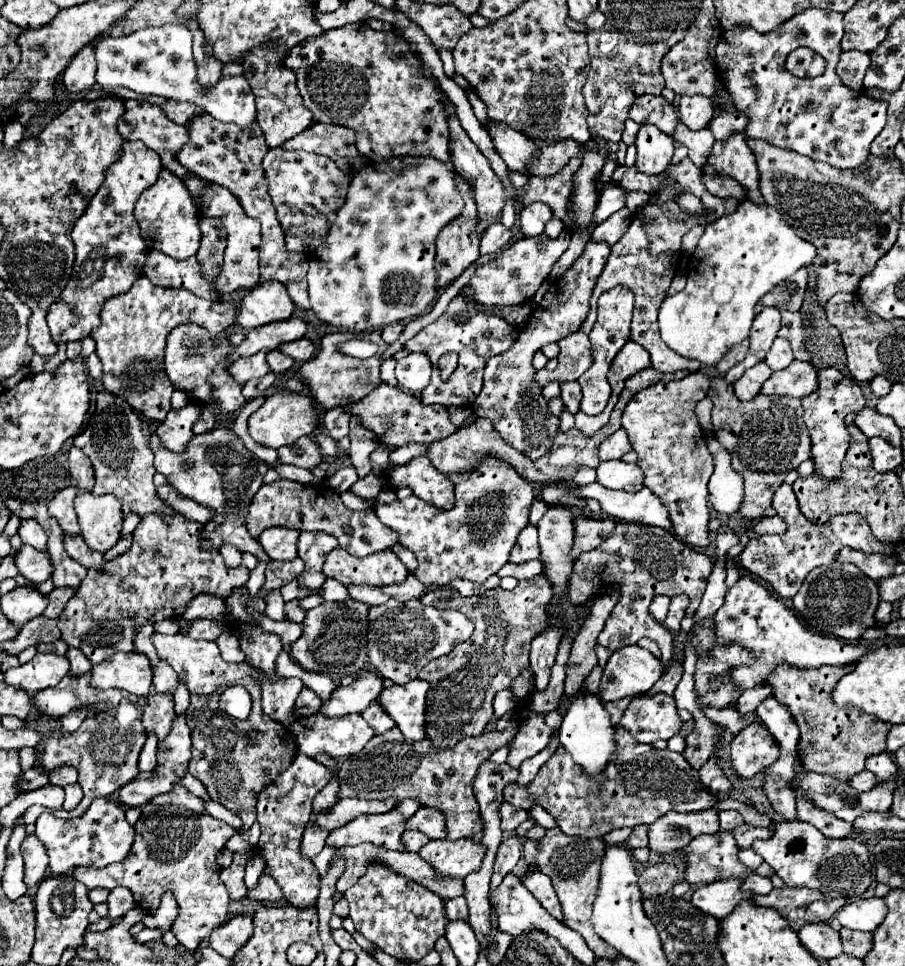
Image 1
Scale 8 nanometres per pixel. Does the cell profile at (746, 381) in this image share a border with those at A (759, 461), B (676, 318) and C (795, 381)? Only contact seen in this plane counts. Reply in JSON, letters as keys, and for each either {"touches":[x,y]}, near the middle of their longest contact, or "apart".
{"A":{"touches":[739,398]},"B":"apart","C":{"touches":[765,381]}}

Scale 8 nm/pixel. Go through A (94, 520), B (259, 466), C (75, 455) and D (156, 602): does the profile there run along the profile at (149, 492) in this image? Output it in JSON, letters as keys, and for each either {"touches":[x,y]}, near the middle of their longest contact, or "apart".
{"A":{"touches":[115,496]},"B":{"touches":[152,453]},"C":{"touches":[91,464]},"D":{"touches":[158,512]}}

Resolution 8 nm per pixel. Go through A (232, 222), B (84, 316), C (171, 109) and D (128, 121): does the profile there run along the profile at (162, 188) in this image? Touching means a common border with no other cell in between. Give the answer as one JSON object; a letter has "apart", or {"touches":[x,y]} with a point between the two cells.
{"A":{"touches":[191,198]},"B":{"touches":[134,208]},"C":"apart","D":{"touches":[173,173]}}

